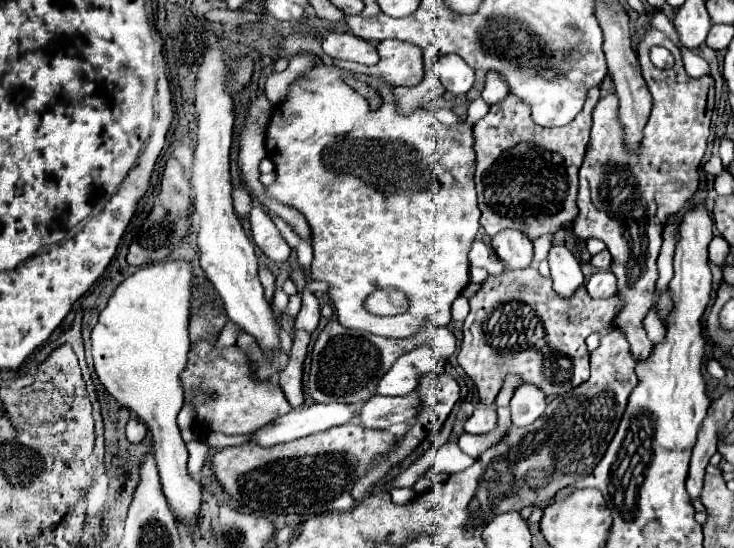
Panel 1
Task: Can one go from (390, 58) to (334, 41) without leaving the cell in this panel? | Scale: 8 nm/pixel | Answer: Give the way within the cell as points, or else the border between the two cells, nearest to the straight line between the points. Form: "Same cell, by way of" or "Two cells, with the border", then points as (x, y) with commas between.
Two cells, with the border (334, 59), (353, 61), (361, 64), (366, 64), (367, 66), (374, 66), (380, 60), (380, 56), (377, 52), (375, 44)

